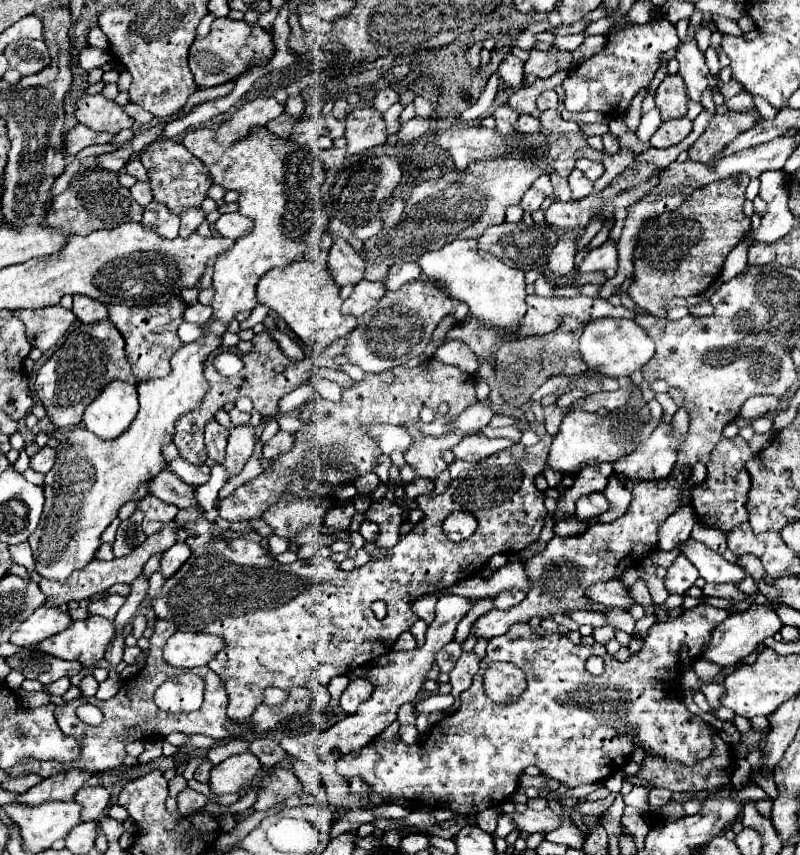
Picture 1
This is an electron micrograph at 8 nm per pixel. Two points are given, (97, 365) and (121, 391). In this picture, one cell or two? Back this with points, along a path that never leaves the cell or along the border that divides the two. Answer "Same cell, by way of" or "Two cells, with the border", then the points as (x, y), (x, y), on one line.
Two cells, with the border (82, 425), (86, 407), (98, 397), (102, 389), (110, 381), (116, 379), (126, 380), (131, 384), (137, 385)

